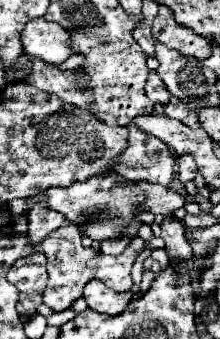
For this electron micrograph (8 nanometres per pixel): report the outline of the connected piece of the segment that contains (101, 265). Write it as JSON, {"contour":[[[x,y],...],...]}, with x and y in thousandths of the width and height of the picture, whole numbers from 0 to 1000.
{"contour":[[[286,658],[232,699],[205,699],[168,726],[177,746],[195,746],[223,764],[223,847],[195,864],[195,894],[250,923],[295,917],[323,906],[341,882],[373,873],[382,844],[423,823],[468,829],[514,858],[586,858],[605,847],[595,788],[641,735],[650,735],[650,705],[623,699],[586,717],[586,729],[550,752],[514,758],[450,737],[432,740],[423,729],[377,729],[350,664]]]}

